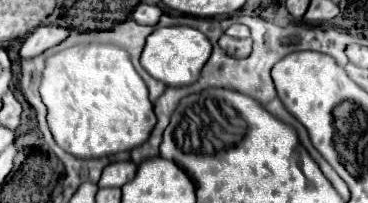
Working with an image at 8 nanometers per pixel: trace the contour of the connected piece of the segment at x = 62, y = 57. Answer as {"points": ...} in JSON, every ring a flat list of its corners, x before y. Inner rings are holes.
{"points":[[84,44,56,52,46,60,40,86,48,108,50,132,68,154,102,158,142,146,156,126,154,106,128,52,114,44]]}

